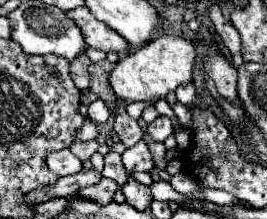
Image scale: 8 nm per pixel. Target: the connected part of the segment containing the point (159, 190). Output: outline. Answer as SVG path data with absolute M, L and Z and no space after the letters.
M155 181L153 183L153 197L161 201L175 201L177 203L187 202L183 194L178 193L165 181Z

